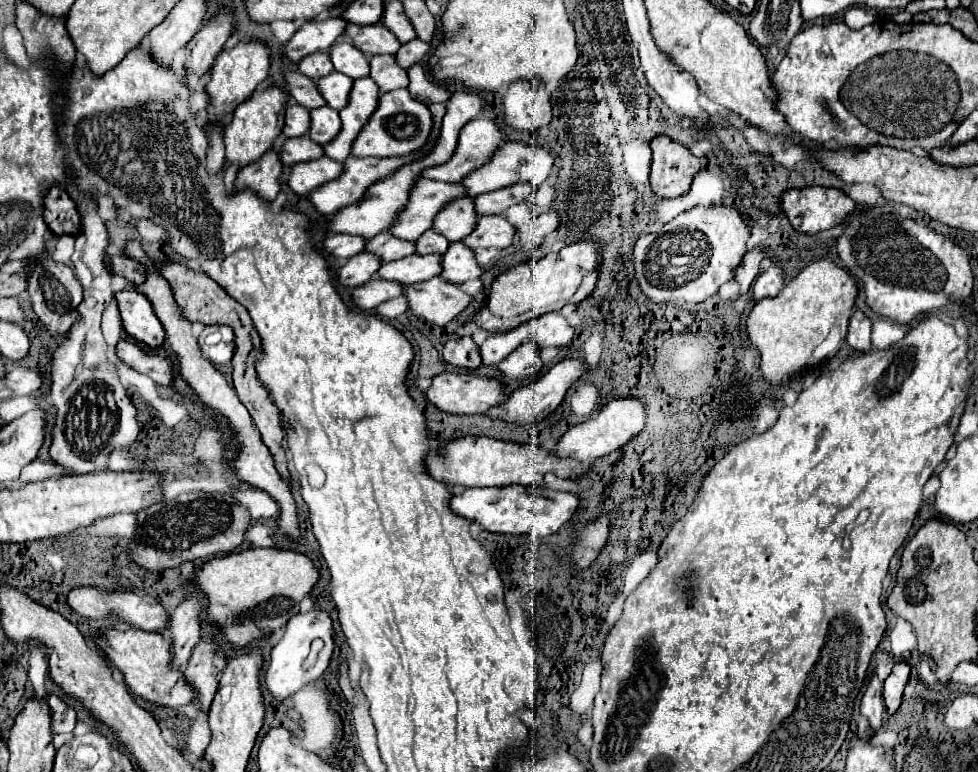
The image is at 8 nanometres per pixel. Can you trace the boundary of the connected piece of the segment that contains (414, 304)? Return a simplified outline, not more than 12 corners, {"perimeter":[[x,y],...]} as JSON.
{"perimeter":[[441,277],[405,287],[417,317],[441,327],[473,301]]}

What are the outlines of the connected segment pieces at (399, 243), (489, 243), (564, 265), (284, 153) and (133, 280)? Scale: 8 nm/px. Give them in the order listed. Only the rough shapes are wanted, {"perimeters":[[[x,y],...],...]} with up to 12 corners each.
{"perimeters":[[[389,231],[367,241],[367,251],[383,261],[413,255],[415,241]],[[483,215],[463,243],[505,249],[517,229],[507,217]],[[579,239],[497,277],[475,321],[565,347],[561,313],[597,285],[599,243]],[[309,135],[287,139],[283,165],[297,165],[325,155]],[[105,255],[107,269],[139,287],[145,265],[125,255]]]}

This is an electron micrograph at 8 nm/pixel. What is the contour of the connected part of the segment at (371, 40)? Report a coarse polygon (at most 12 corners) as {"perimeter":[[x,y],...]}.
{"perimeter":[[349,25],[345,35],[365,55],[397,53],[383,25]]}

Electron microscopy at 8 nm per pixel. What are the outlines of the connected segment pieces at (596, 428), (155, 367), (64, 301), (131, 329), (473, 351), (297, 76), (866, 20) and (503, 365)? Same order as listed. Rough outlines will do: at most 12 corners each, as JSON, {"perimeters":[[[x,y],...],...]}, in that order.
{"perimeters":[[[637,397],[613,399],[571,427],[553,451],[583,463],[645,429]],[[121,341],[117,357],[157,385],[175,381],[173,359]],[[49,253],[31,269],[33,311],[53,337],[79,321],[83,287]],[[137,289],[115,293],[125,331],[161,347],[165,329]],[[449,337],[443,359],[477,369],[481,353],[473,337]],[[285,73],[287,93],[307,109],[326,105],[317,83]],[[863,7],[847,9],[843,21],[851,29],[873,23]],[[521,343],[499,365],[509,381],[543,369],[539,347]]]}

